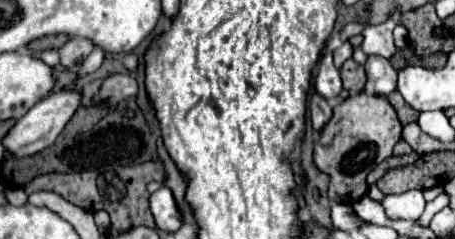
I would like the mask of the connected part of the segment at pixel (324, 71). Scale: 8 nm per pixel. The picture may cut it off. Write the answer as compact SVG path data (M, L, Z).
M324 53L322 61L318 65L318 75L316 75L314 87L324 99L330 99L330 101L334 101L338 97L338 93L342 91L340 73L338 73L338 69L332 63L332 55L330 53Z

